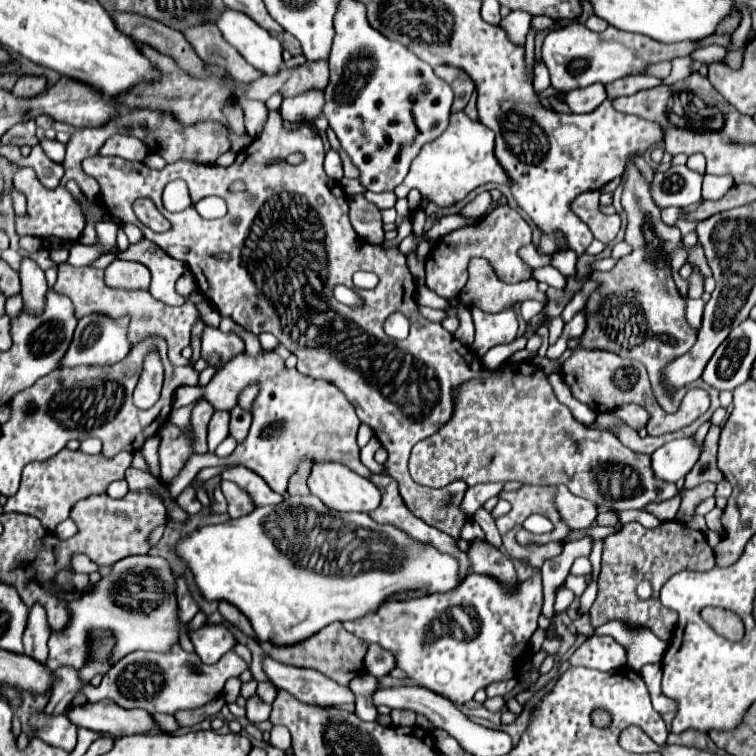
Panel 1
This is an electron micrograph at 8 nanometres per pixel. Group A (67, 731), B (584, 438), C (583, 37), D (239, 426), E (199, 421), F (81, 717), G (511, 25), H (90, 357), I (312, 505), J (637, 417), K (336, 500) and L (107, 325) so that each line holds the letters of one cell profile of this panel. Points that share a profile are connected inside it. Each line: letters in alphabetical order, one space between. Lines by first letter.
A
B
C
D
E
F
G
H L
I
J
K

